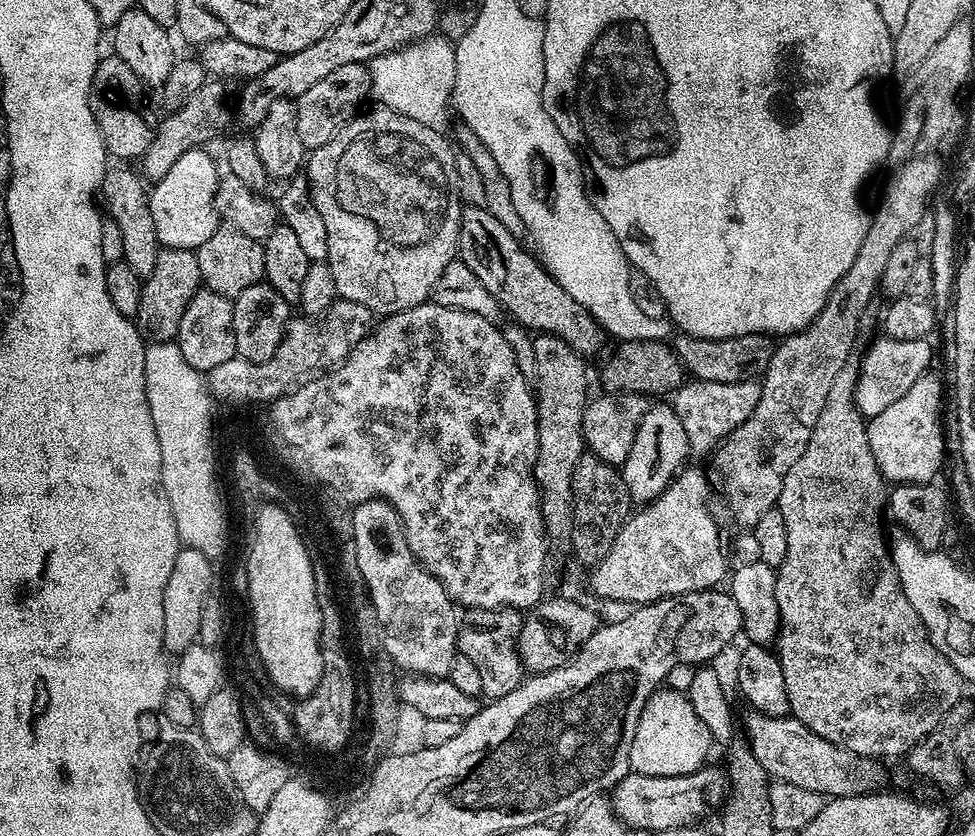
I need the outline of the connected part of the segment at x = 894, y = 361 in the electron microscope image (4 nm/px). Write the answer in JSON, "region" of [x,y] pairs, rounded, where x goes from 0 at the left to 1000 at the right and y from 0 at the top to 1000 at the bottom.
{"region":[[[912,402],[902,404],[890,416],[886,432],[881,432],[878,452],[878,489],[888,500],[905,495],[909,486],[921,481],[956,435],[956,416],[951,406],[918,407]]]}

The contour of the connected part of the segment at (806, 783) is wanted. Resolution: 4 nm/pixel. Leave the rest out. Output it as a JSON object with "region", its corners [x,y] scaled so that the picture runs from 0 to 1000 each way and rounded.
{"region":[[[774,849],[768,850],[768,856],[763,861],[763,871],[767,891],[771,895],[773,907],[782,911],[782,921],[788,923],[793,934],[805,933],[814,940],[823,940],[823,945],[835,945],[846,955],[854,952],[885,952],[888,947],[901,947],[908,941],[911,923],[906,919],[902,908],[892,904],[879,904],[869,895],[861,895],[852,890],[847,883],[835,878],[835,873],[828,871],[815,856],[787,856]]]}

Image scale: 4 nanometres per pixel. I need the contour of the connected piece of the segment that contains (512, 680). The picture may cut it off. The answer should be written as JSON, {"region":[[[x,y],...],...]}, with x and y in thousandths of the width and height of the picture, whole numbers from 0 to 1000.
{"region":[[[485,727],[471,743],[468,774],[471,783],[482,787],[490,797],[494,811],[494,829],[502,839],[523,830],[539,812],[539,800],[533,793],[529,776],[531,758],[535,754],[537,737],[528,727]]]}

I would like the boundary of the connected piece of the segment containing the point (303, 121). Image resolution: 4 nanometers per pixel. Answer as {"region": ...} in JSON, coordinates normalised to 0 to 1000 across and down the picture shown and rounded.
{"region":[[[356,77],[347,79],[339,89],[334,89],[323,103],[318,103],[314,112],[303,116],[306,164],[314,179],[329,177],[349,159],[349,157],[363,144],[370,133],[373,118],[378,118],[381,111],[381,89],[378,78]]]}

